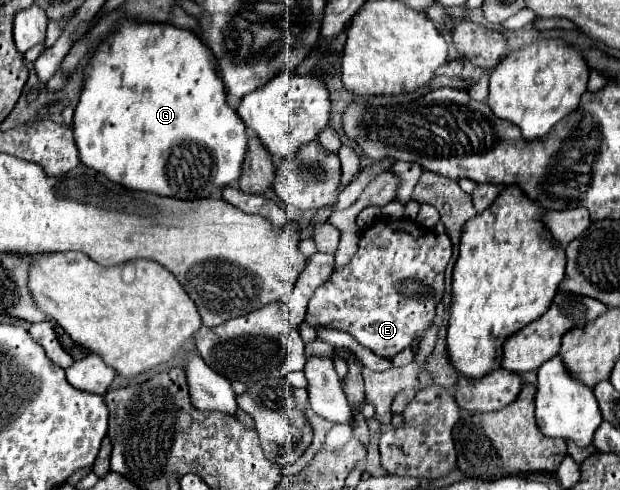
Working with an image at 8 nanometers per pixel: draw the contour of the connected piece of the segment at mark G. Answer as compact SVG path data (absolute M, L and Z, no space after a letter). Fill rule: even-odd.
M123 20L117 24L117 28L99 44L97 52L89 60L89 64L83 70L83 86L81 96L75 108L73 116L73 132L75 132L75 144L79 148L81 162L101 174L105 174L109 180L141 192L161 194L161 196L173 196L181 200L195 200L195 198L207 198L207 196L221 196L221 188L231 186L239 180L241 164L245 156L247 146L247 132L243 120L237 116L237 112L229 106L223 80L217 80L217 64L213 60L213 54L209 48L199 40L199 36L191 30L177 28L169 22L139 22L139 20Z

